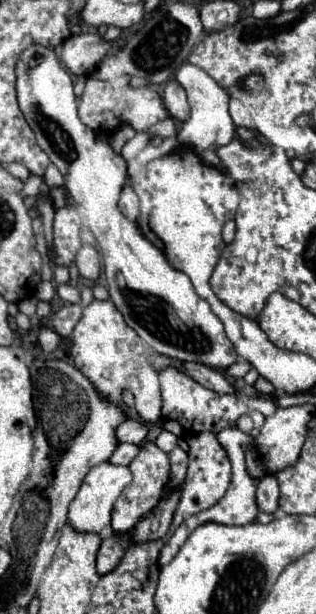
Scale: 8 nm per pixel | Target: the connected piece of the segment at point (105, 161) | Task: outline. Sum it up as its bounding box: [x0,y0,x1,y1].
[16,45,236,371]

